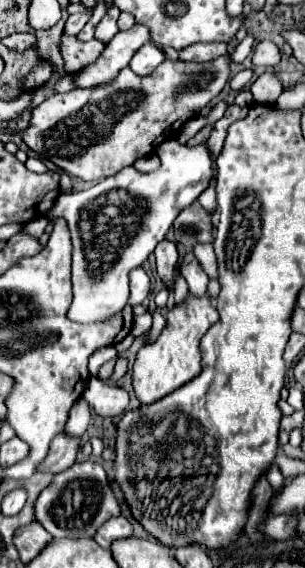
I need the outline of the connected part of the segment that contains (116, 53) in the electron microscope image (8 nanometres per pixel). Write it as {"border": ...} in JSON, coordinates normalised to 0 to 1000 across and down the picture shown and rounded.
{"border":[[[443,42],[436,49],[377,60],[377,67],[344,81],[338,95],[252,130],[246,148],[259,155],[292,155],[331,144],[357,144],[364,137],[377,137],[377,130],[390,130],[397,120],[423,113],[443,88],[482,77],[489,70],[495,56],[469,42]]]}

